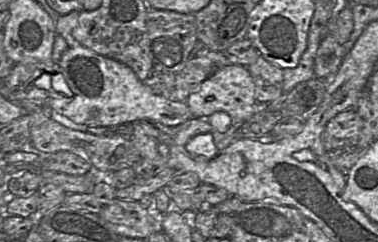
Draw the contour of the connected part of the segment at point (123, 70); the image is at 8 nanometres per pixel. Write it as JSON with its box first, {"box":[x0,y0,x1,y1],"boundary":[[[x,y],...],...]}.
{"box":[42,46,193,127],"boundary":[[[69,46],[58,62],[66,83],[73,95],[66,97],[54,90],[53,98],[42,99],[47,101],[51,108],[58,114],[63,115],[76,124],[94,127],[114,127],[140,120],[149,120],[161,123],[165,126],[177,126],[193,118],[186,101],[178,101],[168,96],[155,95],[139,80],[135,72],[127,65],[97,54],[84,46]]]}

